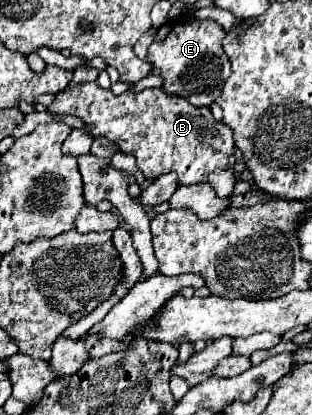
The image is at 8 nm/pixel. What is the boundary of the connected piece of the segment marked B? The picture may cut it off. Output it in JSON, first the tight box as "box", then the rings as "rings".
{"box":[48,83,236,197],"rings":[[[84,83],[72,91],[58,93],[48,111],[60,115],[70,113],[84,119],[94,137],[104,135],[116,143],[122,153],[134,155],[138,169],[146,179],[156,179],[162,173],[174,171],[180,185],[208,183],[218,197],[232,197],[232,189],[236,185],[234,137],[226,123],[212,117],[210,107],[194,107],[176,95],[166,99],[166,93],[160,87],[114,95],[96,83]]]}

